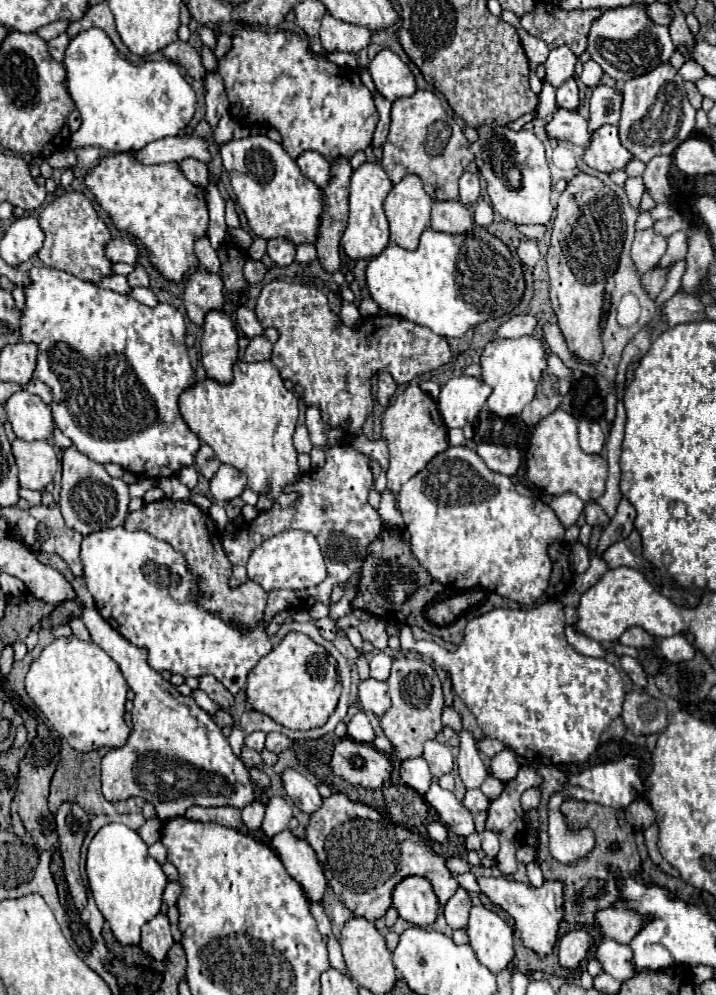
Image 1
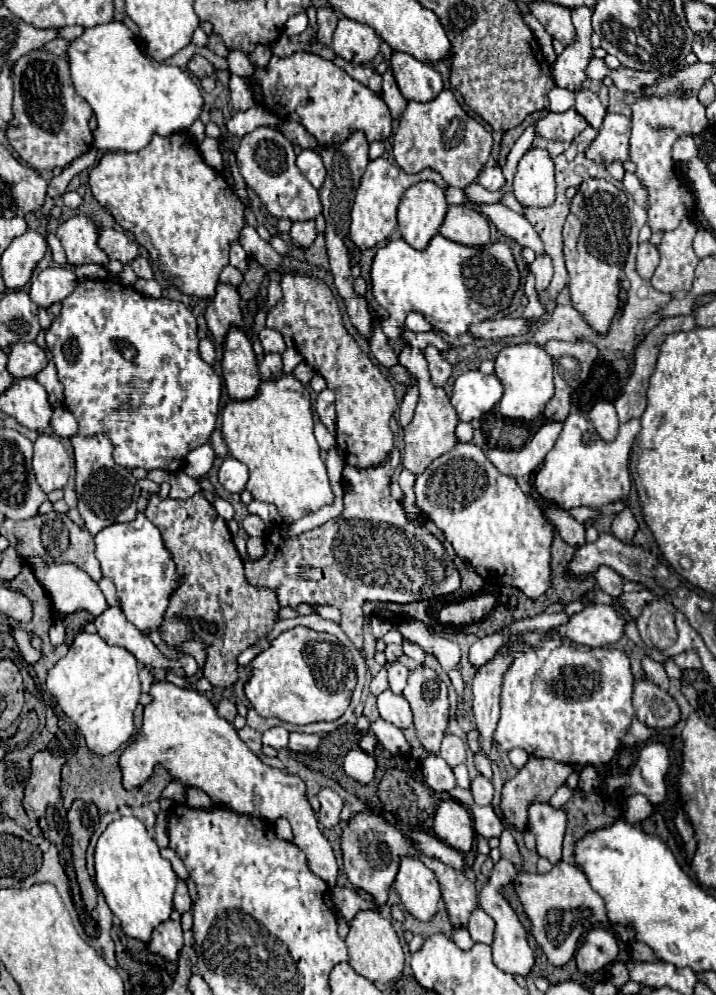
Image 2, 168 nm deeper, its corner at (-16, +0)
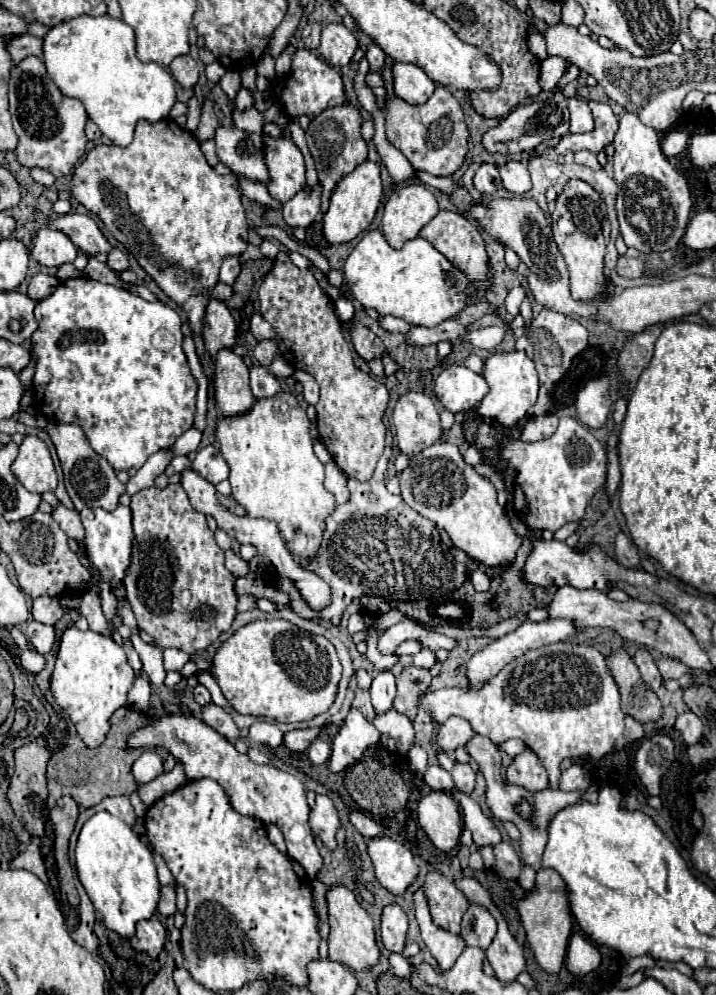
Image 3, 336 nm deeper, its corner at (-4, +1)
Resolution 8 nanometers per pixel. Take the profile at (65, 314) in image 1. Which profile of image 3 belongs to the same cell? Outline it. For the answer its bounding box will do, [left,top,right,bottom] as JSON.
[32,277,198,471]

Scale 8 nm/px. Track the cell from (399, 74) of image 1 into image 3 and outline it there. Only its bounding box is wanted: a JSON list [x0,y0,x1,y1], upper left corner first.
[392,63,436,105]

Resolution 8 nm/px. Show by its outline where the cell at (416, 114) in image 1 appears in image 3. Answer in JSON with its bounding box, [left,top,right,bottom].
[386,85,470,177]

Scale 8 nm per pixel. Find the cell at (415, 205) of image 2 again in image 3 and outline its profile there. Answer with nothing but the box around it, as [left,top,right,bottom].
[382,183,438,249]

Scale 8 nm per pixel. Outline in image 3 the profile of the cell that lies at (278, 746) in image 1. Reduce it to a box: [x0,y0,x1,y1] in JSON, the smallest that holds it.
[284,727,320,751]

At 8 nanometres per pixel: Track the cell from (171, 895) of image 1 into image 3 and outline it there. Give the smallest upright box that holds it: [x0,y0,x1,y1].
[158,887,176,915]

